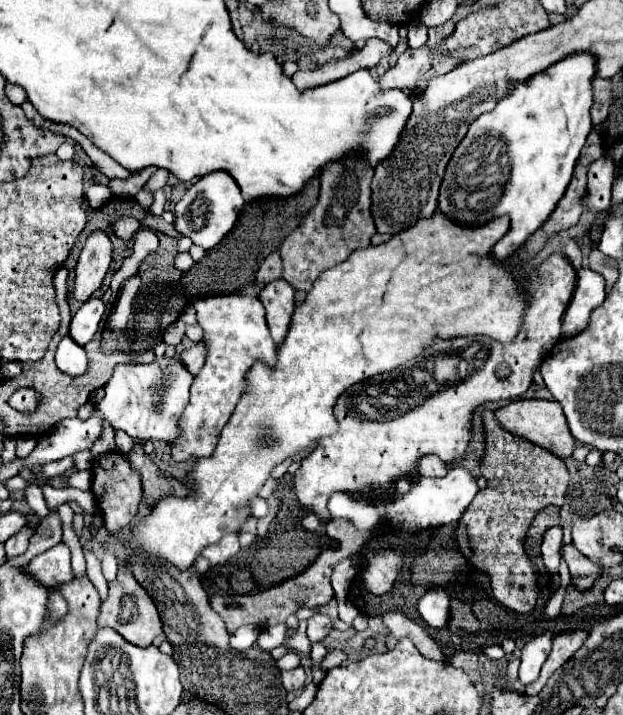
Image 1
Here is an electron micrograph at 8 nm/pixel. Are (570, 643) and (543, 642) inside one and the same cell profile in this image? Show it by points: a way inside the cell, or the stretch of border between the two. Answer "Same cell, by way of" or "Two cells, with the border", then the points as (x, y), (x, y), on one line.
Two cells, with the border (526, 686), (529, 686), (531, 683), (534, 683), (538, 679), (542, 666), (544, 665), (544, 662), (546, 662), (548, 656), (550, 655), (553, 637)

